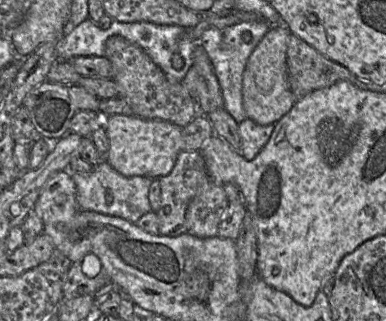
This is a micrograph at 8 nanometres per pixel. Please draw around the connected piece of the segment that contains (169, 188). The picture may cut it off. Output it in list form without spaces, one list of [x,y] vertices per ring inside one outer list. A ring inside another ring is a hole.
[[[181,151],[172,171],[159,178],[161,187],[161,204],[156,212],[159,222],[159,235],[177,237],[187,233],[185,214],[189,202],[209,183],[210,177],[206,169],[205,159],[201,151]]]

